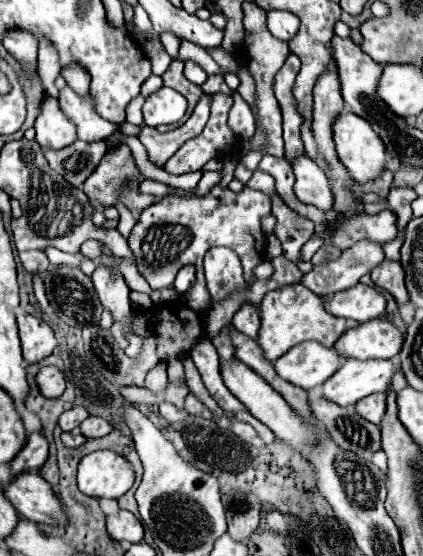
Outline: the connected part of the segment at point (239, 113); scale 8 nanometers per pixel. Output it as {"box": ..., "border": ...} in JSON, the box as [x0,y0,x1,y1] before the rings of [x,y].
{"box":[228,92,256,140],"border":[[[234,92],[234,106],[230,108],[230,118],[228,118],[228,124],[232,130],[236,130],[236,136],[240,140],[248,140],[256,126],[254,126],[254,116],[250,112],[250,106],[242,100],[242,96],[238,92]]]}

